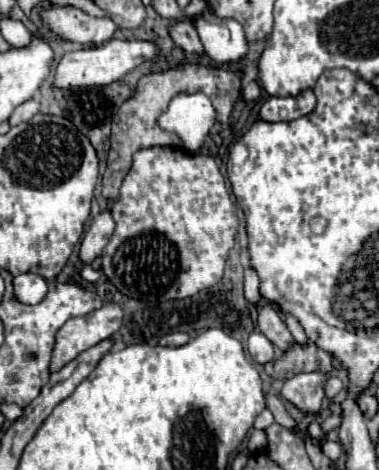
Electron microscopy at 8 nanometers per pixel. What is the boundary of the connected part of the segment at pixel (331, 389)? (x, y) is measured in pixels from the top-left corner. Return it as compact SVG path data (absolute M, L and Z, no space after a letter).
M330 376L330 378L326 380L326 384L324 384L324 394L326 394L326 398L332 400L340 390L342 390L342 382L340 382L336 376Z

